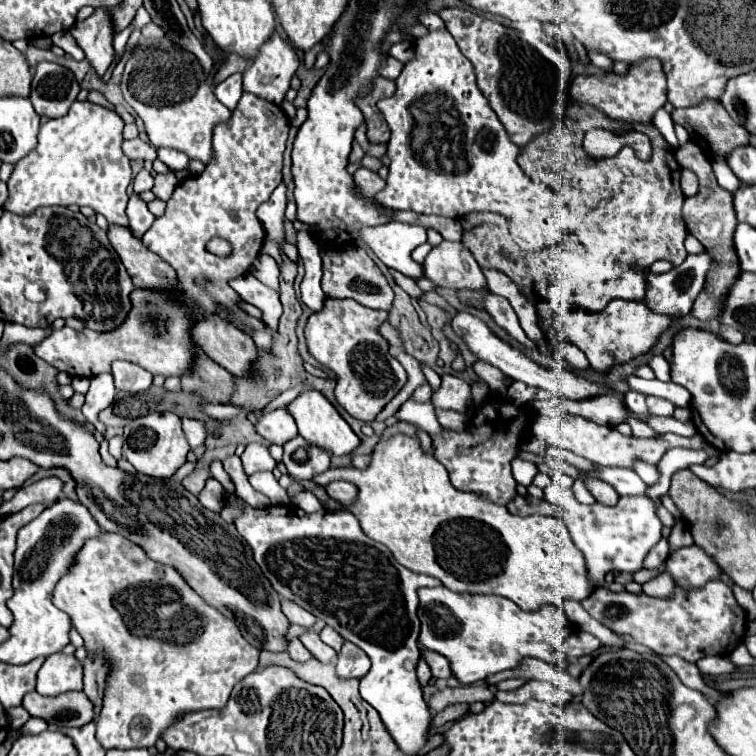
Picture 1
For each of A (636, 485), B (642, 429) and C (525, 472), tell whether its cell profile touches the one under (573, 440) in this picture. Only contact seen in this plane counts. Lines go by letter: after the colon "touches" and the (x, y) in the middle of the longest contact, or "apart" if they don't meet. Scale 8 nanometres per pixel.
A: touches (614, 467)
B: touches (645, 438)
C: apart

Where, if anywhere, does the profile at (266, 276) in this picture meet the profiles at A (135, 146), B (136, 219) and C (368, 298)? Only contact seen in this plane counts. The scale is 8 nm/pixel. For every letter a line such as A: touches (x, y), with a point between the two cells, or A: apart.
A: apart
B: apart
C: apart

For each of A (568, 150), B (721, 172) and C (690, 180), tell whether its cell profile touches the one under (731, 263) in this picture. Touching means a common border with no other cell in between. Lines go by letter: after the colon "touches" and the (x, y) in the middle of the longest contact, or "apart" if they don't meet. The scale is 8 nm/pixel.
A: touches (682, 216)
B: touches (716, 178)
C: touches (698, 182)

